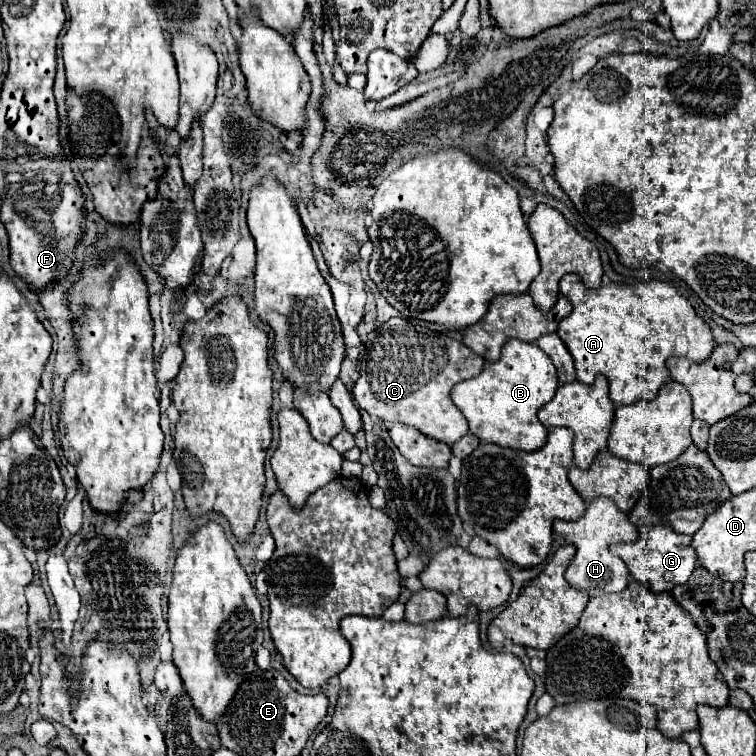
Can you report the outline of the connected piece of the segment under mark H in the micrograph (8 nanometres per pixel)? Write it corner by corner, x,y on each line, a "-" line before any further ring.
598,496
588,504
582,518
578,518
574,522
554,520
554,530
568,544
576,546
576,556
572,558
572,562
570,562
570,566
566,570
566,580
572,586
586,590
590,596
618,592
618,590
626,588
626,584
628,584
628,568
618,556
610,554
608,546
612,542
634,542
638,538
638,528
628,520
628,514
622,512
614,504
614,500
610,500
606,496

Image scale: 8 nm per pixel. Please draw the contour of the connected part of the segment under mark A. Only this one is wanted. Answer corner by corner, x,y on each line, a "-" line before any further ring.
566,274
560,280
560,294
572,302
572,312
560,320
556,334
574,358
576,378
584,384
592,384
596,374
604,374
610,384
610,398
616,406
654,398
660,386
670,380
666,368
670,356
702,362
714,350
710,326
694,312
692,304
666,282
610,282
592,290
584,286
578,274

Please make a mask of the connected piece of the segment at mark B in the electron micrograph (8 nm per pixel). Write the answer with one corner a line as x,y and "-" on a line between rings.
508,340
496,362
490,362
476,378
462,380
452,388
452,402
466,416
470,432
482,442
532,452
546,444
548,428
542,426
536,412
552,400
556,388
558,378
548,354
536,344

